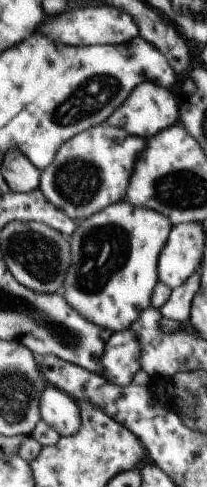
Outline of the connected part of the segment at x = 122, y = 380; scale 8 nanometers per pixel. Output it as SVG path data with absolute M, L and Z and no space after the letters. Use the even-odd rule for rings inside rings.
M124 329L112 333L101 356L100 376L117 387L123 387L131 383L139 368L139 346L133 332Z

